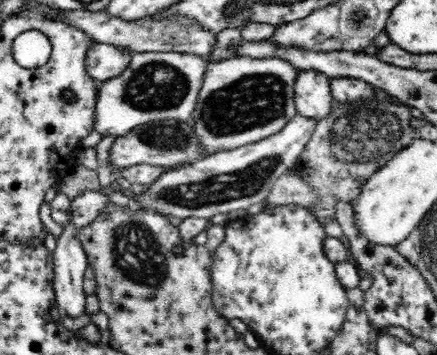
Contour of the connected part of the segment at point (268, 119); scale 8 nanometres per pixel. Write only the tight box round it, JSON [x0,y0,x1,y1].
[190,55,303,158]

